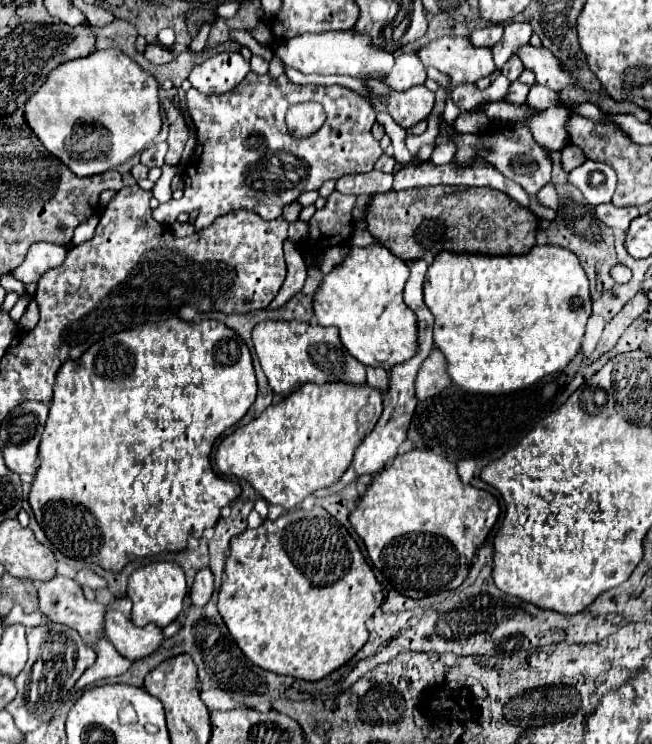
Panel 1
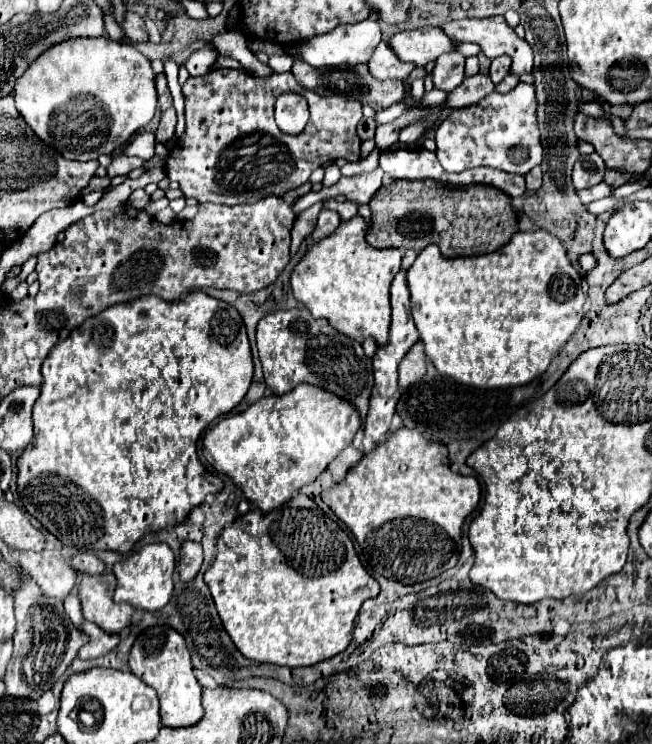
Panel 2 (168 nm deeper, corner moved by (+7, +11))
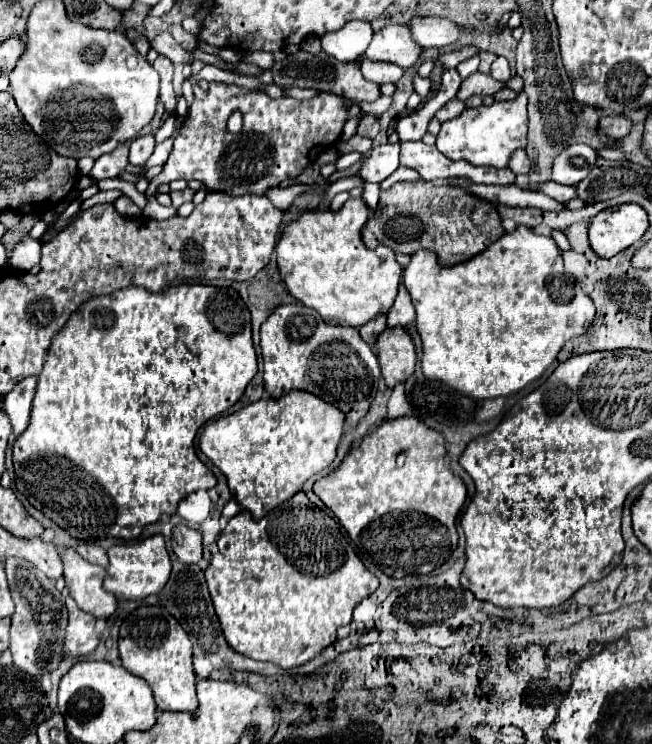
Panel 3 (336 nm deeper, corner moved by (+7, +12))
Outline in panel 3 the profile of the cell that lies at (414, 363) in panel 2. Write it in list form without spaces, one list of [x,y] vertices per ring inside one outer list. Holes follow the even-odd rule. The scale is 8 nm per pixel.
[[[404,328],[384,330],[376,340],[376,352],[382,368],[382,378],[388,388],[406,382],[416,368],[416,348]]]

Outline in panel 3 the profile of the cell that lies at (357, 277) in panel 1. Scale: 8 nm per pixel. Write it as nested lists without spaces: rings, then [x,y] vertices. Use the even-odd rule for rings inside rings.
[[[348,198],[338,212],[320,210],[304,214],[286,226],[276,246],[278,270],[288,292],[304,306],[316,310],[326,324],[360,328],[372,318],[388,314],[392,308],[402,278],[402,266],[396,262],[392,250],[366,248],[362,242],[362,226],[366,220],[366,204],[360,198]]]

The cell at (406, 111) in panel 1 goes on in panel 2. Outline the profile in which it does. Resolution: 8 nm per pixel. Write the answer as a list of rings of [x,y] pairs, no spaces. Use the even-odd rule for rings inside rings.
[[[294,55],[294,65],[290,69],[290,73],[296,77],[296,81],[304,87],[304,89],[310,89],[310,91],[316,91],[316,93],[322,93],[322,95],[342,95],[342,97],[350,97],[350,99],[356,99],[360,101],[362,105],[370,105],[374,111],[382,111],[394,103],[398,103],[406,89],[402,85],[402,81],[394,81],[394,79],[388,79],[388,81],[378,81],[370,75],[368,67],[366,65],[354,65],[354,67],[312,67],[308,65],[306,61],[302,61],[298,55]]]

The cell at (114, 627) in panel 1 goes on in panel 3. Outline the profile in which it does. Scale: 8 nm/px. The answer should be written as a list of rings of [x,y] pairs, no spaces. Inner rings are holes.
[[[72,548],[64,552],[62,560],[66,586],[70,590],[70,596],[76,600],[78,608],[92,614],[94,618],[108,620],[118,608],[118,600],[116,596],[110,596],[110,592],[106,592],[102,586],[106,568],[82,560]]]

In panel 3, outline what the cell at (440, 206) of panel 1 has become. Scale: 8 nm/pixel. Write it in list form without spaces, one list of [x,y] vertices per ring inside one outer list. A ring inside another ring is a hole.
[[[424,180],[400,182],[384,190],[378,208],[362,230],[362,240],[368,248],[384,244],[402,254],[428,248],[438,254],[442,266],[454,266],[484,252],[500,236],[504,236],[504,228],[494,204],[478,198],[466,188]]]

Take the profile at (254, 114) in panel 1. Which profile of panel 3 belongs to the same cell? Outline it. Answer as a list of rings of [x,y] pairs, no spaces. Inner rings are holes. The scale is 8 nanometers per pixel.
[[[210,82],[208,90],[196,84],[190,116],[174,140],[168,162],[162,172],[150,180],[144,216],[166,220],[177,213],[173,206],[161,205],[155,195],[160,184],[170,184],[172,180],[198,180],[208,192],[226,192],[234,196],[264,196],[266,190],[280,186],[280,182],[296,180],[324,148],[340,140],[350,106],[346,98],[326,92],[298,102],[288,96],[270,98],[266,92],[244,90],[226,82]],[[234,110],[240,110],[244,120],[238,134],[228,130],[228,118]]]

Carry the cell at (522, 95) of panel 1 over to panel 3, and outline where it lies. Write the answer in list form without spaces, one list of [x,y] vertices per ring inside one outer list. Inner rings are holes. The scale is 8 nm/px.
[[[452,98],[450,102],[446,102],[446,104],[436,112],[436,118],[438,118],[440,122],[446,122],[446,120],[458,116],[464,108],[466,108],[466,106],[464,106],[464,102],[462,102],[460,98]]]

